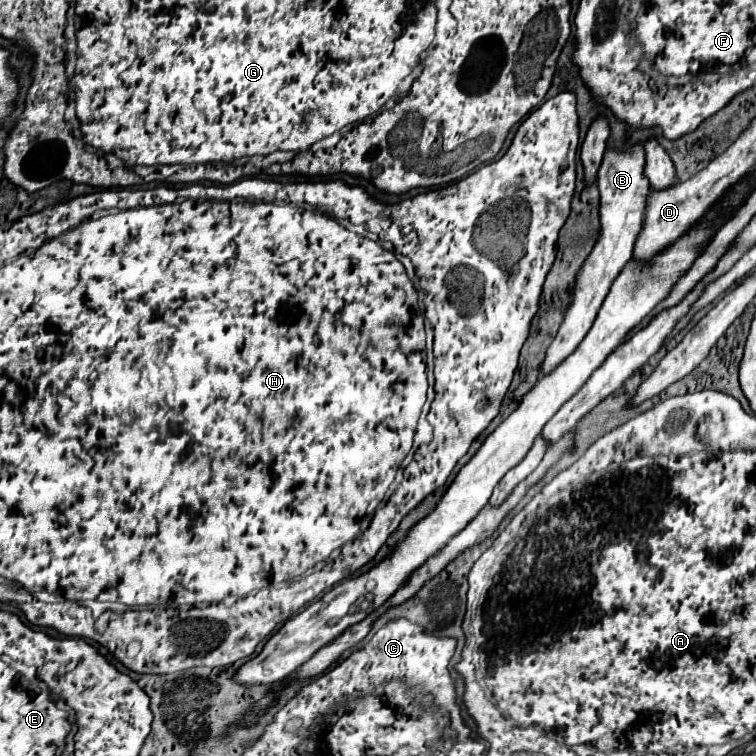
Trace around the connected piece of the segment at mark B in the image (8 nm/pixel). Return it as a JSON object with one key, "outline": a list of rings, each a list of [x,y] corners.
{"outline":[[[634,143],[628,149],[618,149],[618,147],[608,147],[602,159],[602,165],[598,169],[598,189],[600,189],[600,237],[594,245],[594,251],[588,255],[586,263],[582,265],[578,277],[576,277],[576,287],[572,291],[572,303],[566,311],[564,323],[552,341],[552,345],[546,351],[546,357],[542,361],[540,373],[546,375],[554,371],[574,349],[580,345],[580,341],[586,337],[590,331],[598,307],[602,305],[602,299],[606,297],[606,291],[610,291],[610,283],[618,277],[618,271],[630,261],[634,241],[638,237],[638,231],[642,227],[644,219],[644,209],[646,209],[646,193],[650,193],[648,179],[644,175],[644,163],[646,163],[646,153],[642,143]]]}

